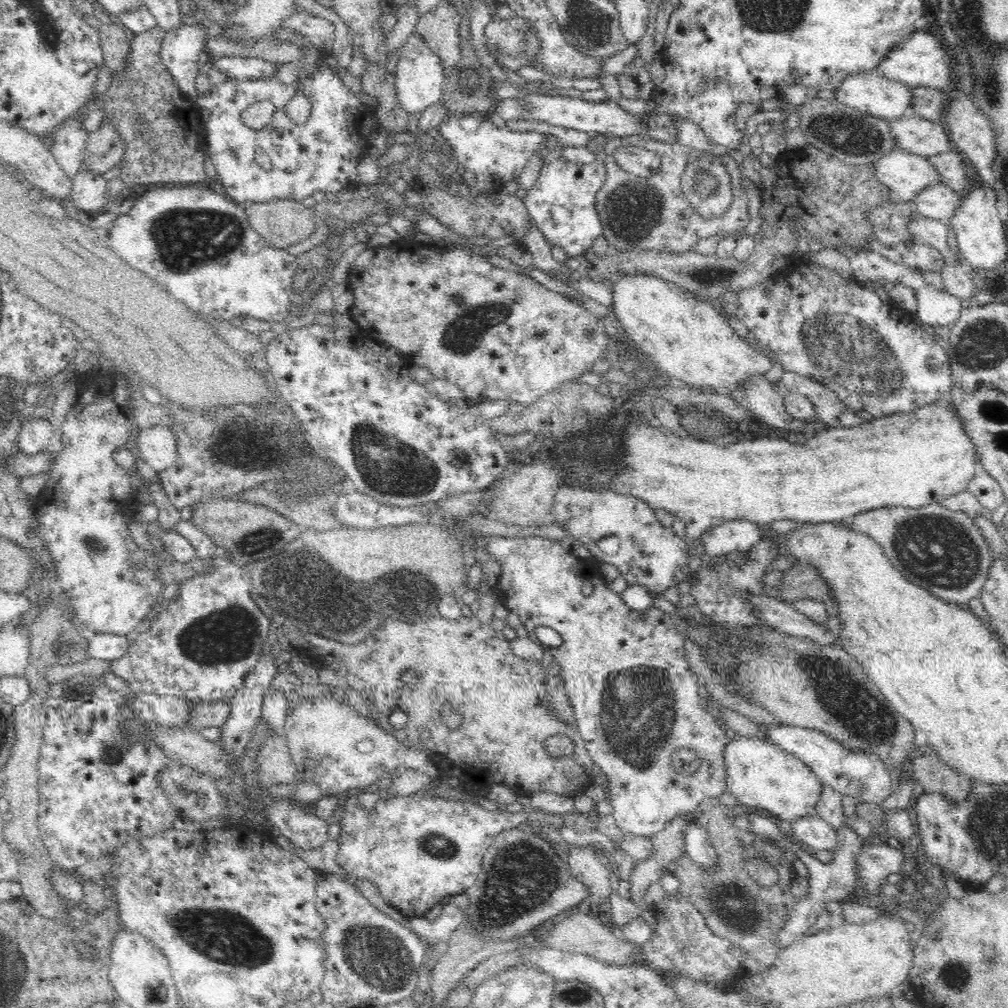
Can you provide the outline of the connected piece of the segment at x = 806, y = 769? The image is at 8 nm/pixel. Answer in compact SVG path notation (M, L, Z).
M736 735L730 739L724 750L724 767L727 772L726 787L736 797L737 804L745 809L771 812L785 823L804 816L816 817L816 804L820 802L820 795L825 786L808 765L769 740Z

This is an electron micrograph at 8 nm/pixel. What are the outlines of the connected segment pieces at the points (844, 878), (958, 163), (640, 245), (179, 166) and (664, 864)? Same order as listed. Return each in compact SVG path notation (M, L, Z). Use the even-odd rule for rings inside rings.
M848 825L841 826L838 830L838 846L830 853L828 864L810 864L810 853L806 853L802 846L795 844L793 849L798 858L804 862L809 872L809 888L806 895L798 898L789 913L788 920L776 936L775 942L784 947L792 944L797 936L812 931L815 927L817 914L824 908L825 902L839 901L849 896L857 883L856 859L864 845L861 837Z
M950 150L926 158L940 174L941 183L960 195L969 192L975 182L979 181L973 167L958 150Z
M646 138L645 148L660 157L660 170L648 178L633 176L618 166L613 155L606 156L607 169L604 186L596 194L596 211L603 227L602 242L610 250L628 251L693 251L699 240L719 236L731 236L739 230L744 230L749 224L748 198L741 186L741 165L730 154L724 154L722 160L730 174L734 201L731 208L720 220L703 220L697 217L691 208L681 186L681 179L689 162L692 147L679 142L665 142ZM685 218L685 219L682 219Z
M160 26L138 33L129 44L132 49L128 56L128 69L114 72L112 82L105 93L99 94L103 100L105 120L118 131L119 137L125 142L126 150L118 170L118 178L127 187L136 184L196 184L208 178L206 174L207 153L205 152L205 126L200 119L201 107L197 102L190 101L178 87L178 83L170 74L162 61L161 48L166 30Z
M692 814L674 817L665 827L651 836L653 852L650 858L639 861L634 867L628 882L630 883L630 900L640 910L641 917L651 913L651 909L643 904L644 891L649 883L659 882L664 871L668 870L676 858L685 853L686 841L684 841L684 826L688 826L692 820L696 821Z

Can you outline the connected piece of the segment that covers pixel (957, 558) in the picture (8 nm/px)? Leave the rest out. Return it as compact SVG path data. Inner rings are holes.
M932 503L922 508L876 508L857 514L849 521L852 530L867 534L881 544L892 566L904 578L946 602L966 607L966 602L978 597L988 580L995 554L967 513Z

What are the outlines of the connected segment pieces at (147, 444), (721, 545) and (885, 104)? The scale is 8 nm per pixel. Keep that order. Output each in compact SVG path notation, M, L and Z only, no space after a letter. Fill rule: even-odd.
M169 426L139 429L137 446L140 456L157 472L167 469L177 458L177 438Z
M744 518L729 520L702 532L705 554L715 557L731 552L747 552L760 542L766 533L756 523Z
M876 71L860 72L848 76L846 80L834 90L836 100L846 106L868 113L885 121L898 120L907 116L912 109L912 89L904 83L890 80Z

